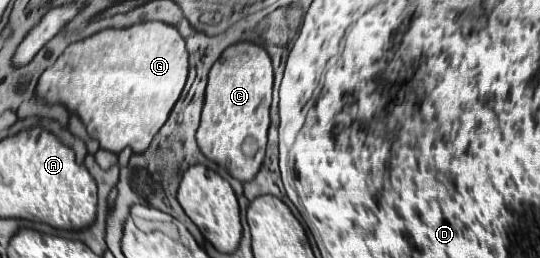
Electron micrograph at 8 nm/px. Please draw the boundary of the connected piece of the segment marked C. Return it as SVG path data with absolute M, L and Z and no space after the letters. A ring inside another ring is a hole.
M240 42L228 46L210 70L202 122L196 132L198 146L208 160L226 168L228 174L240 182L256 178L266 154L272 82L274 74L270 56L256 44Z

